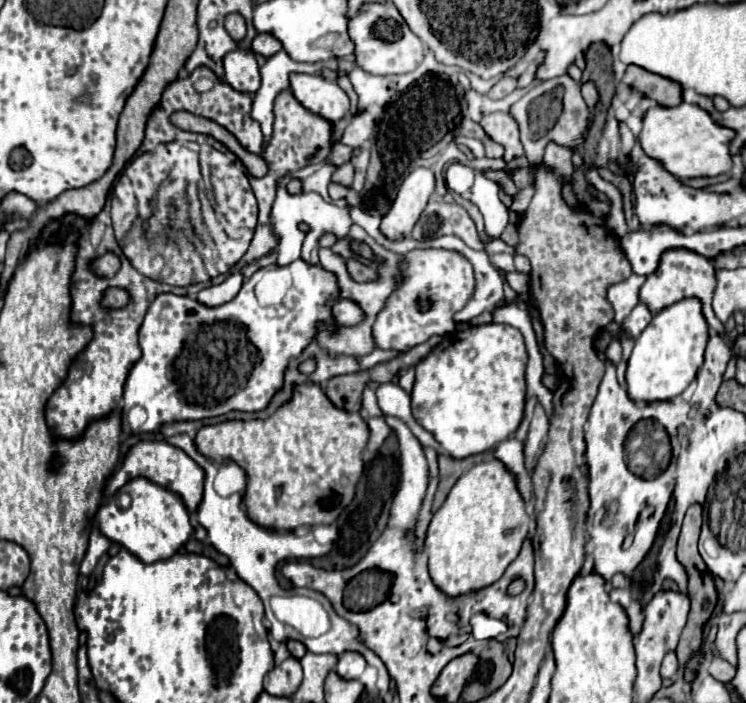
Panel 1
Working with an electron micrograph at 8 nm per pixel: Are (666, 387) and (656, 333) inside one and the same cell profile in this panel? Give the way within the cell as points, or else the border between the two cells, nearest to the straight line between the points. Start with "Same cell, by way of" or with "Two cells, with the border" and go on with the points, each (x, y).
Same cell, by way of (662, 362)

